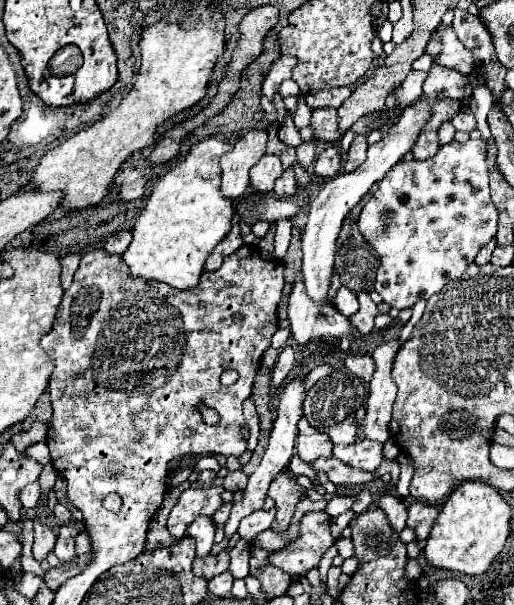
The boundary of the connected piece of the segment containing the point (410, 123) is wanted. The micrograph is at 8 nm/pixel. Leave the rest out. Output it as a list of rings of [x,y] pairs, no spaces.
[[[421,100],[421,102],[413,104],[411,108],[405,108],[401,112],[401,118],[397,120],[397,124],[391,128],[391,132],[387,136],[383,136],[383,140],[379,144],[369,146],[367,160],[359,166],[359,170],[355,170],[353,174],[323,180],[321,192],[311,202],[307,226],[305,226],[303,236],[301,236],[303,238],[303,266],[301,266],[301,270],[305,276],[307,294],[315,302],[327,300],[327,290],[329,290],[329,282],[331,282],[331,274],[333,274],[333,262],[335,262],[335,240],[339,236],[341,224],[349,216],[351,208],[369,192],[369,188],[375,182],[379,182],[387,174],[387,170],[391,166],[395,166],[405,156],[407,150],[411,150],[413,142],[419,136],[419,130],[425,126],[425,122],[429,118],[433,102],[435,100]]]

